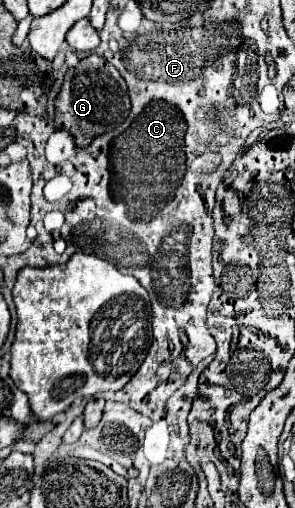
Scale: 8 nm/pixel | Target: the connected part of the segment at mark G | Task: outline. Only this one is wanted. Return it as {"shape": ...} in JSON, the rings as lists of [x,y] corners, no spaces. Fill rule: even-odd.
{"shape":[[[90,54],[82,58],[74,68],[68,68],[64,76],[64,84],[56,94],[56,116],[54,126],[58,130],[66,130],[72,134],[76,148],[86,148],[96,136],[114,130],[122,124],[130,112],[128,86],[120,72],[102,56]]]}

